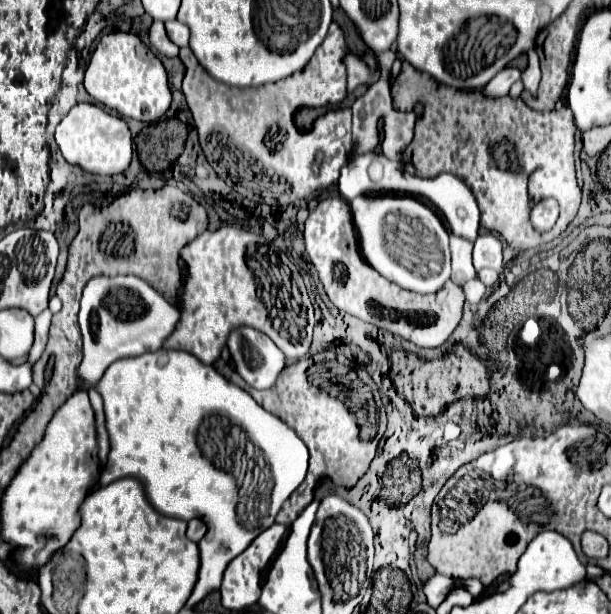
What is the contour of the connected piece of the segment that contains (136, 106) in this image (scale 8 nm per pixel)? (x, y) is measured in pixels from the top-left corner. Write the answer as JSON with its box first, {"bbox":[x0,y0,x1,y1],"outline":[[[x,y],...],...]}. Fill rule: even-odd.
{"bbox":[85,31,171,123],"outline":[[[113,31],[99,39],[85,71],[85,89],[97,103],[145,123],[159,121],[171,105],[165,67],[135,33]]]}

